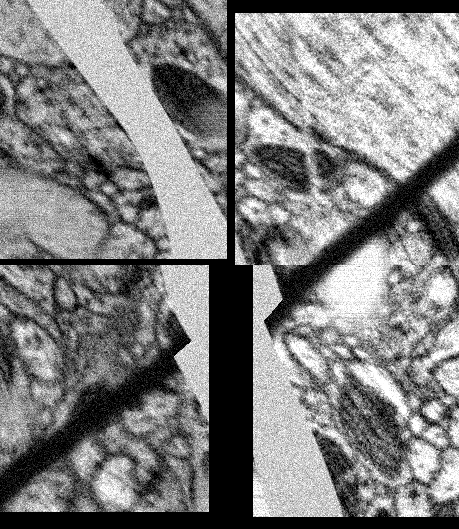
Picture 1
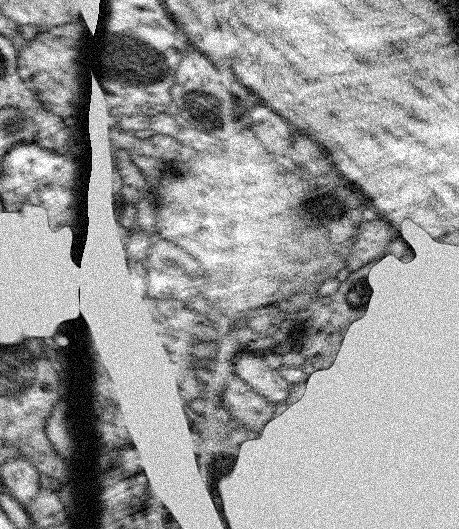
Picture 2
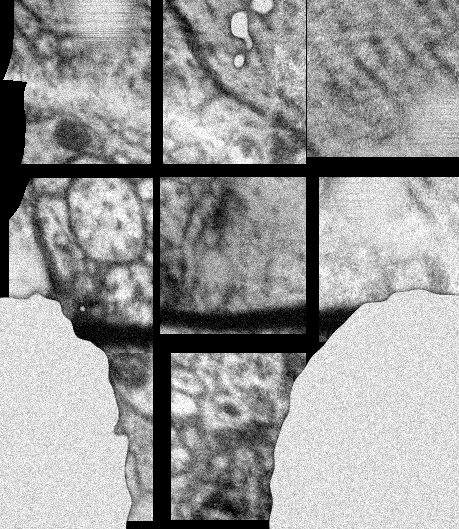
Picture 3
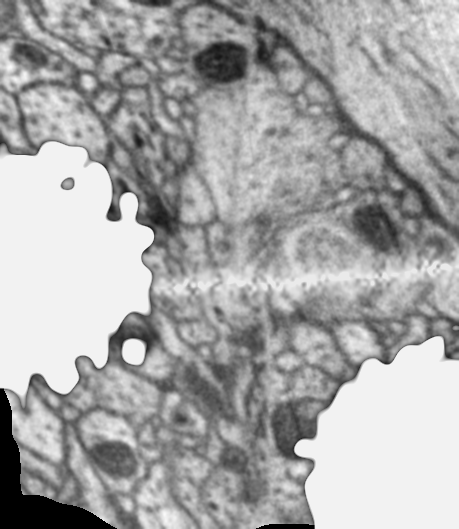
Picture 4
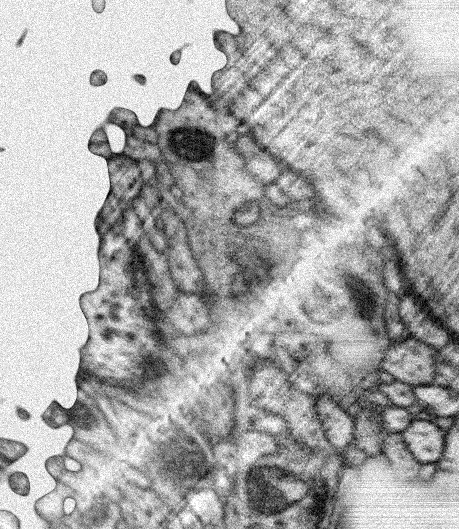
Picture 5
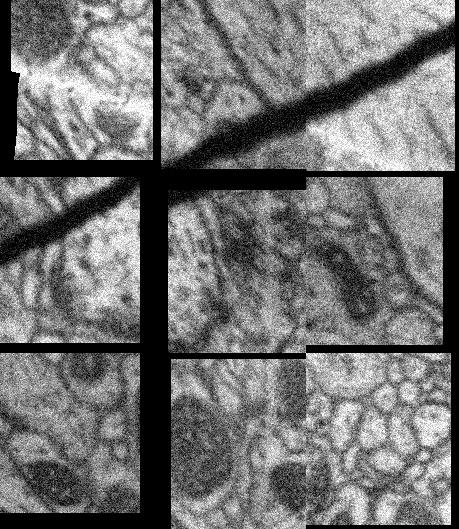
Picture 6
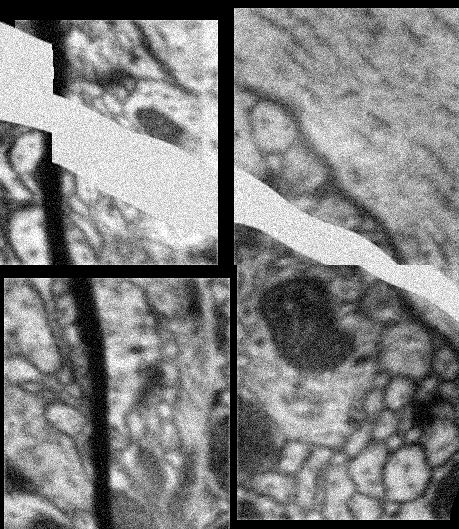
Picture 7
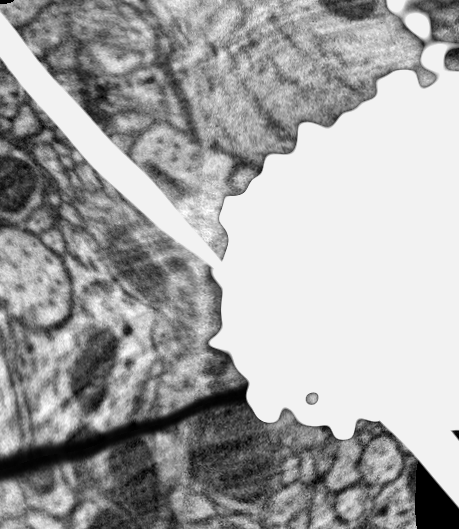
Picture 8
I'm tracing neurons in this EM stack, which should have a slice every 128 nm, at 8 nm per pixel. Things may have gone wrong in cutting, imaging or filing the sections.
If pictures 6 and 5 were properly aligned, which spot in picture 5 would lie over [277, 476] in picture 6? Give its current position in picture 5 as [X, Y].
[252, 479]

